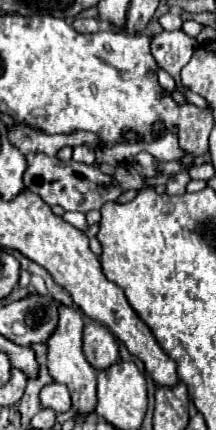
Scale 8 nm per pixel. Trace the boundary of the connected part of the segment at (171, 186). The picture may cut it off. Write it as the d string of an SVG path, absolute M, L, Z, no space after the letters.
M178 173L170 183L168 183L168 195L182 195L186 191L186 183L190 181L190 177L186 173Z

